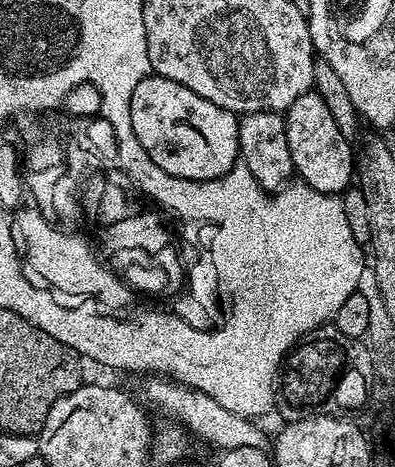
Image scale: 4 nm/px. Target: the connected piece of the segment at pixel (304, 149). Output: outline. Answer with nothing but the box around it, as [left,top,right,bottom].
[284,89,355,196]

